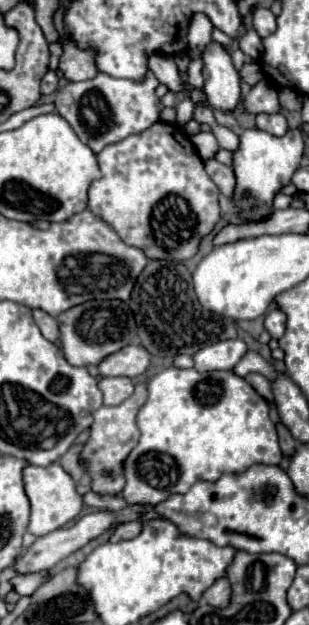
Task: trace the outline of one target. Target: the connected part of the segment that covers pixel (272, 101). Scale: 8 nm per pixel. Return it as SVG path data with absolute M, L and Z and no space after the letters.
M260 80L250 92L248 96L242 100L242 106L252 112L252 114L260 114L260 112L278 112L280 110L280 102L278 102L278 92L274 86L270 86L266 80Z

